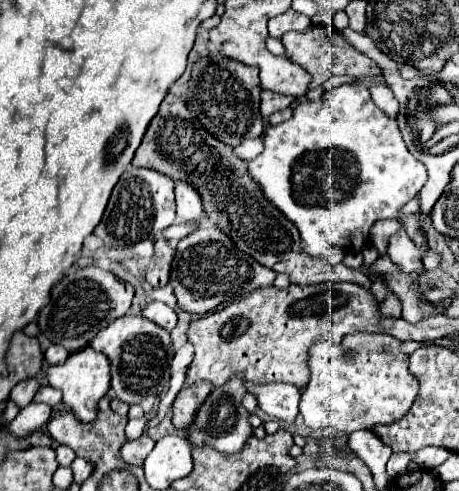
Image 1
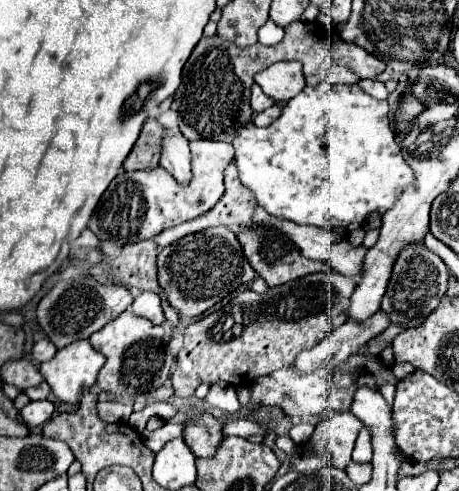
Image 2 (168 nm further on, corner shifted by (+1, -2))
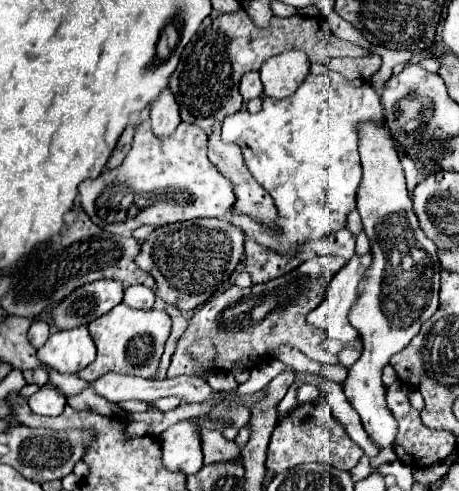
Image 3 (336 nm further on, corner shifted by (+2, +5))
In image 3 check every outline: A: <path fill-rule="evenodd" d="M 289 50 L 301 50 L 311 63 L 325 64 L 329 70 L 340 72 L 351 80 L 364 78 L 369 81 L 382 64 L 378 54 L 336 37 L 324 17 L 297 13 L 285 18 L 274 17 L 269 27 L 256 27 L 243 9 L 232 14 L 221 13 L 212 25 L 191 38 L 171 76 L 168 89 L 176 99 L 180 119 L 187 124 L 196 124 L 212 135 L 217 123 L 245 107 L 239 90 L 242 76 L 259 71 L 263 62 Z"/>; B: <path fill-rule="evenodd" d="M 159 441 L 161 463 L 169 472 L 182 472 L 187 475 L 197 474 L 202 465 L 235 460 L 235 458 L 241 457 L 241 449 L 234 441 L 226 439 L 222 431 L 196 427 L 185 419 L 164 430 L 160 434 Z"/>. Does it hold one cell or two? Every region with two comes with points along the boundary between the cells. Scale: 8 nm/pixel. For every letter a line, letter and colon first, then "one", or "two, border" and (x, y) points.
A: two, border (370, 54), (360, 57), (334, 56), (327, 65)
B: two, border (199, 427), (198, 433), (203, 464)

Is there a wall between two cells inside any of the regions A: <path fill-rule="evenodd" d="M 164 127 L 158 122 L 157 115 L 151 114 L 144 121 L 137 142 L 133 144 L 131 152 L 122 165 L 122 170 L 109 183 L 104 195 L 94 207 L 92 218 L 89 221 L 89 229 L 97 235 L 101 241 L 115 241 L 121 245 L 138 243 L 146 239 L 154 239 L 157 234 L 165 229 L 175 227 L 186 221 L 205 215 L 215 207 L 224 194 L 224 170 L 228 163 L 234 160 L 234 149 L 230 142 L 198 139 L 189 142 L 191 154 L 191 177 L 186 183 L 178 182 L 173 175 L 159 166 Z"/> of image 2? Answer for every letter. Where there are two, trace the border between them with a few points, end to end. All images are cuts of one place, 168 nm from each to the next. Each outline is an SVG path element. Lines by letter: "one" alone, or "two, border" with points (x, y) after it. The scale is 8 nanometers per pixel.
A: two, border (158, 166), (146, 166), (128, 171), (122, 170)

